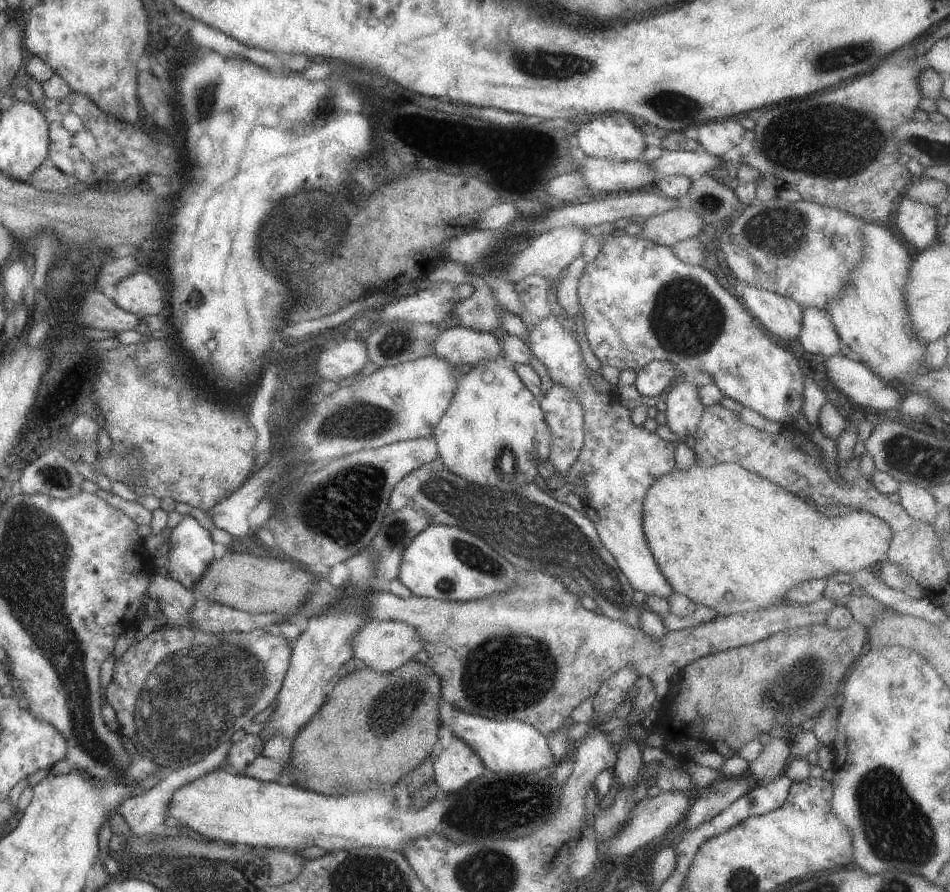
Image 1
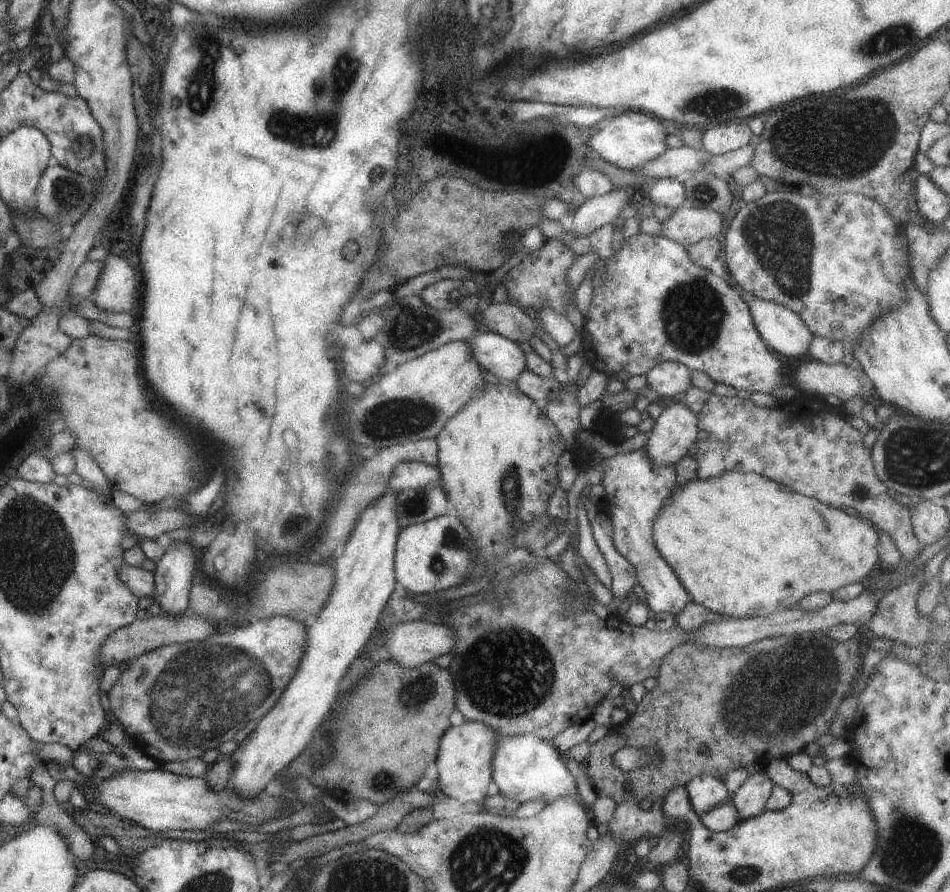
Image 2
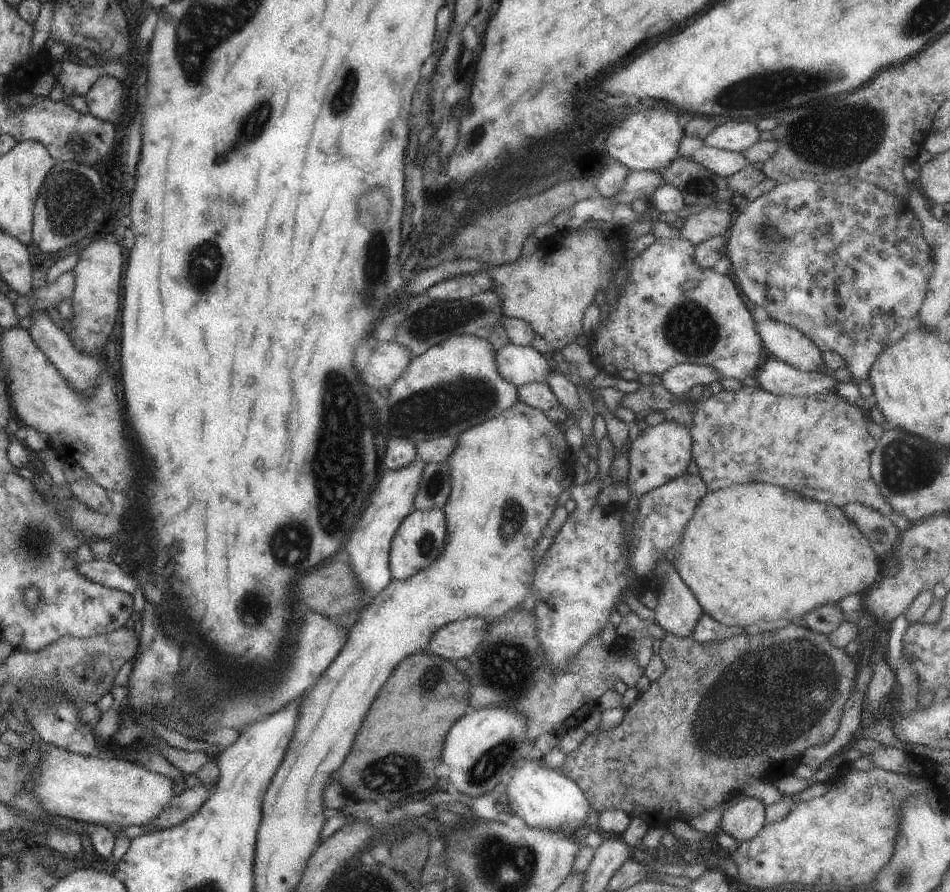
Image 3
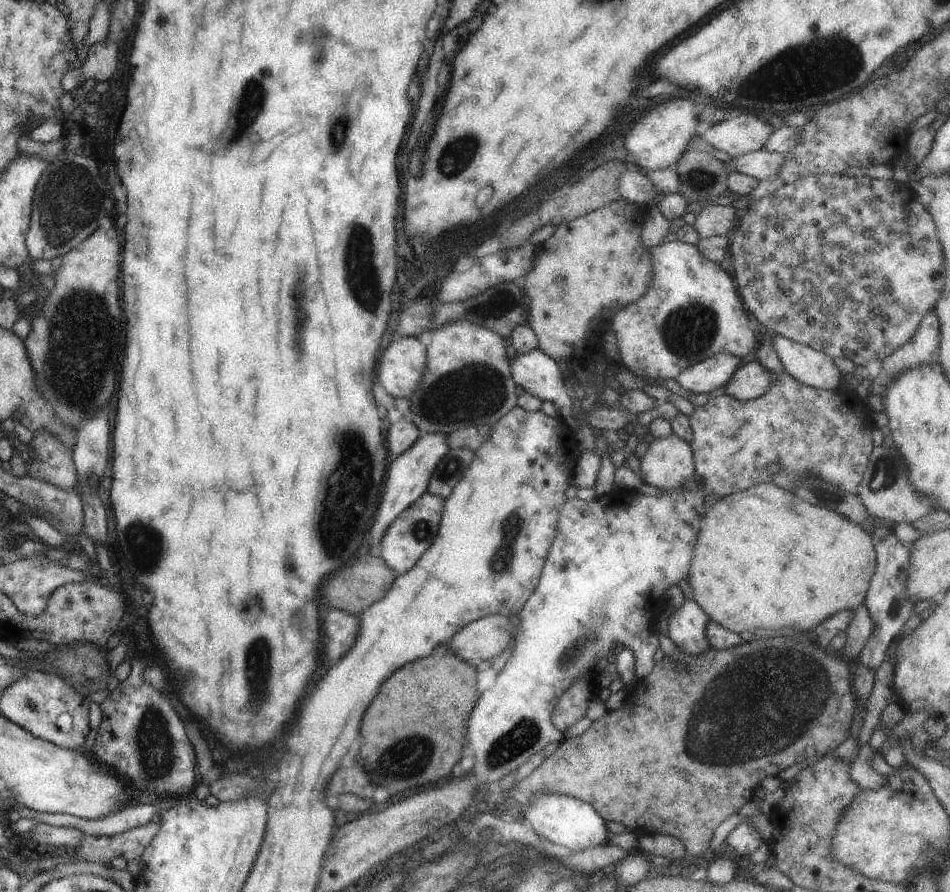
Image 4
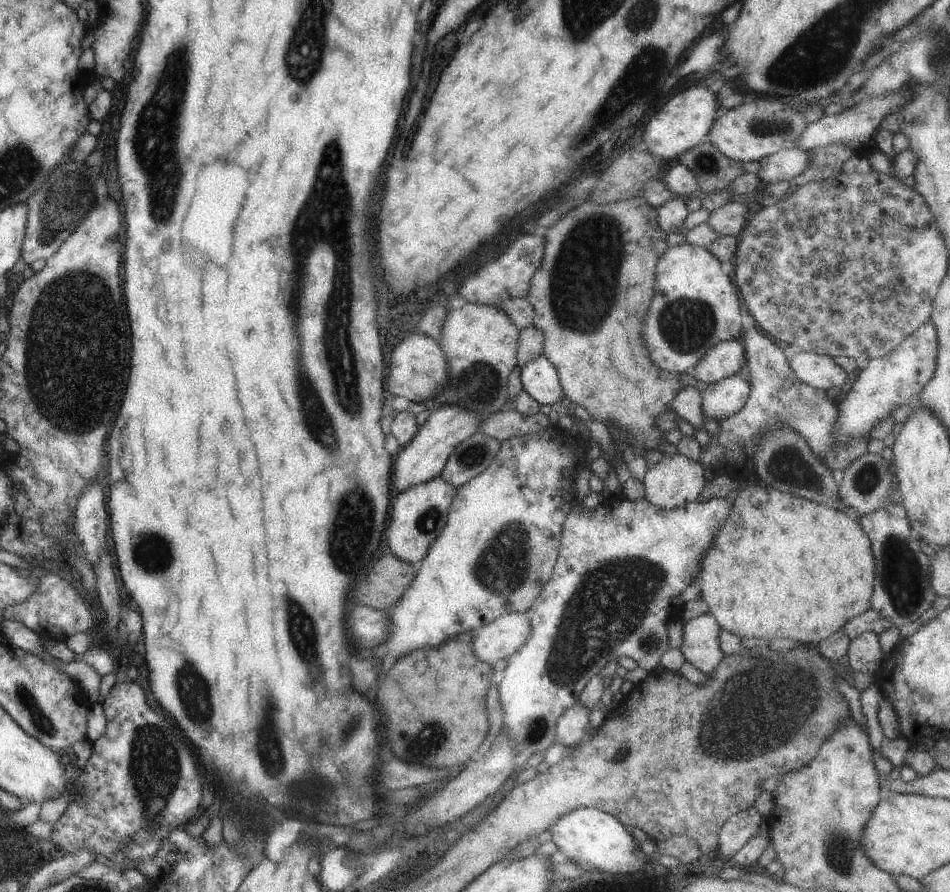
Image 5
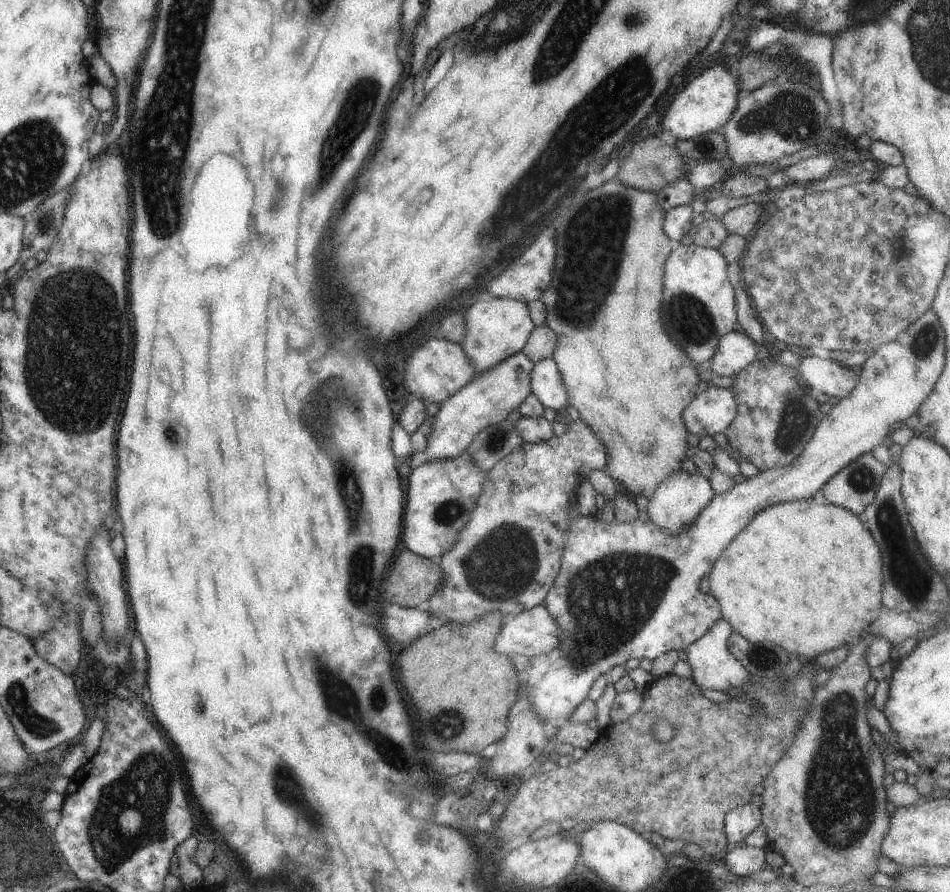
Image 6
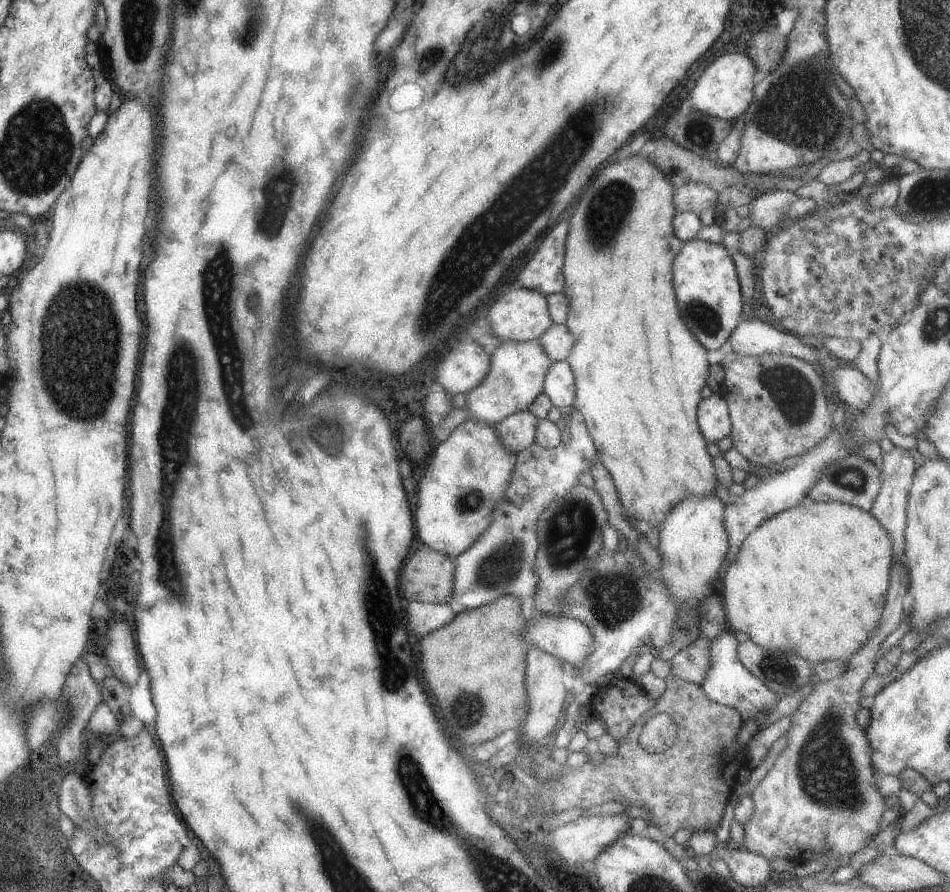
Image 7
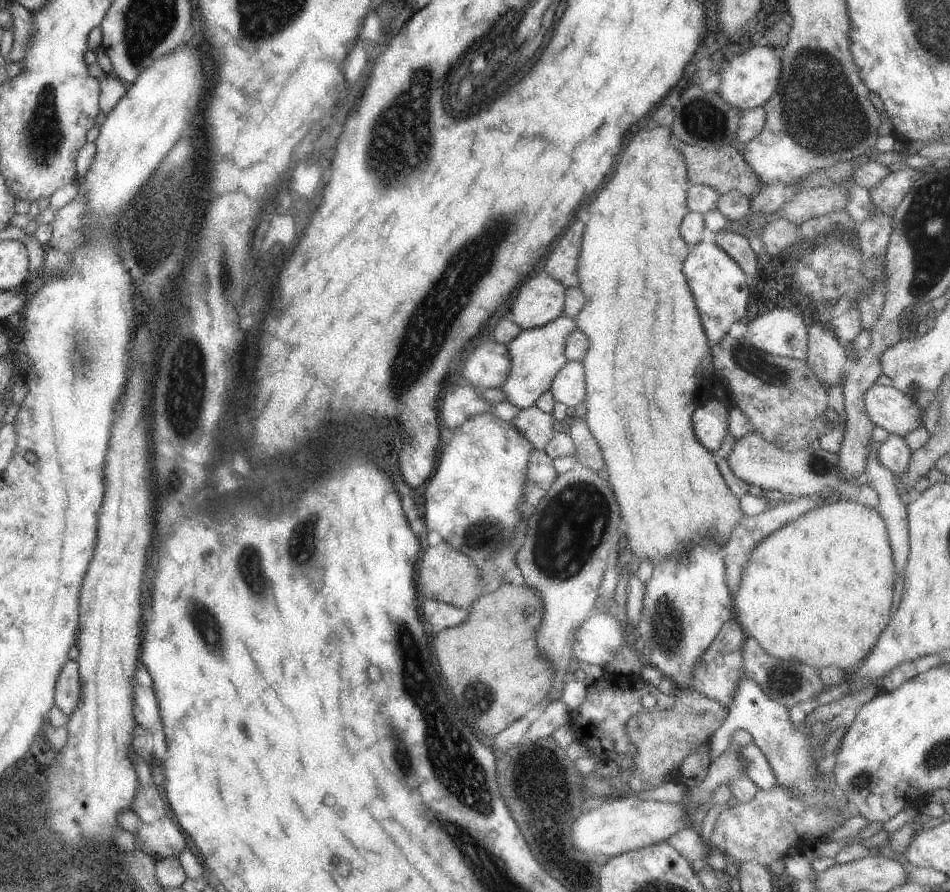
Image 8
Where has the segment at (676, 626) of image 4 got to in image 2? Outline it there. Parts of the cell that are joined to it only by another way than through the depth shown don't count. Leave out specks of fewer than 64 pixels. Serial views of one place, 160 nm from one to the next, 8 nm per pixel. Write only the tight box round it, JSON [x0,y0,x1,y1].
[571,445,691,615]

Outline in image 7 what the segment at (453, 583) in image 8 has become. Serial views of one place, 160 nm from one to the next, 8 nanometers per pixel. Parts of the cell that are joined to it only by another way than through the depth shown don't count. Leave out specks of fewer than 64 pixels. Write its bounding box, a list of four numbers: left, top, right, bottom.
[398,551,454,603]

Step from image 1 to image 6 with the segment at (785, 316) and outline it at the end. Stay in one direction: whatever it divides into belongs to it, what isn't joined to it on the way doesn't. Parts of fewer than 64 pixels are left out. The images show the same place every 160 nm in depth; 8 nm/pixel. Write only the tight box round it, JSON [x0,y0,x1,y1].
[797,356,858,398]

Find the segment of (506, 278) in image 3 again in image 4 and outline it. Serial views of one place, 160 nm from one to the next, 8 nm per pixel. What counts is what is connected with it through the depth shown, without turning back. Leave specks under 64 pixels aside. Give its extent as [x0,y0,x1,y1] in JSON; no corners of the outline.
[524,198,652,362]

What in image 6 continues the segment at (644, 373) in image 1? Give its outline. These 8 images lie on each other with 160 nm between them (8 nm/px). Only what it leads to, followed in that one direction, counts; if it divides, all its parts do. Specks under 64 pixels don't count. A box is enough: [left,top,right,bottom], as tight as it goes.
[703,329,762,376]

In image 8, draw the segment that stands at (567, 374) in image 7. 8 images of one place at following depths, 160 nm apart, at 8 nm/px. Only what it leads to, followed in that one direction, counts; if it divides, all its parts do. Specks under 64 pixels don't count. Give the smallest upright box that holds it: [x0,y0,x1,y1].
[548,361,585,411]

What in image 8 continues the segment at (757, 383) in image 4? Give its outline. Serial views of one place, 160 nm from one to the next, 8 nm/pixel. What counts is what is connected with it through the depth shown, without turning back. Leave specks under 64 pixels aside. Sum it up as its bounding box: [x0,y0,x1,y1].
[692,399,728,454]

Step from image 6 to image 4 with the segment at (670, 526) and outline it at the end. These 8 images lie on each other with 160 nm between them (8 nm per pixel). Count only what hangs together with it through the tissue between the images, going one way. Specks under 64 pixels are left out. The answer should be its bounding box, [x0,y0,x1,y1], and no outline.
[639,435,694,491]

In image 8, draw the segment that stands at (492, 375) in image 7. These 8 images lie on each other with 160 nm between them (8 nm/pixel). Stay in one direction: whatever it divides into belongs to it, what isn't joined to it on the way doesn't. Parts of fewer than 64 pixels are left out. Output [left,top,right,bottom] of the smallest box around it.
[499,315,577,409]

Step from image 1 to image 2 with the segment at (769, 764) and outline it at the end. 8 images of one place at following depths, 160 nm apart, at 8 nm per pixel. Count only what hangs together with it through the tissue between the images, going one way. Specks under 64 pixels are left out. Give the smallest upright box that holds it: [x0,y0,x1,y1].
[729,765,775,821]

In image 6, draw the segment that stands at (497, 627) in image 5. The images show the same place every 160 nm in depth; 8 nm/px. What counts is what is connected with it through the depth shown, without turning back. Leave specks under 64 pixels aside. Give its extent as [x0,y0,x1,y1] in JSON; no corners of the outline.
[493,603,561,658]

